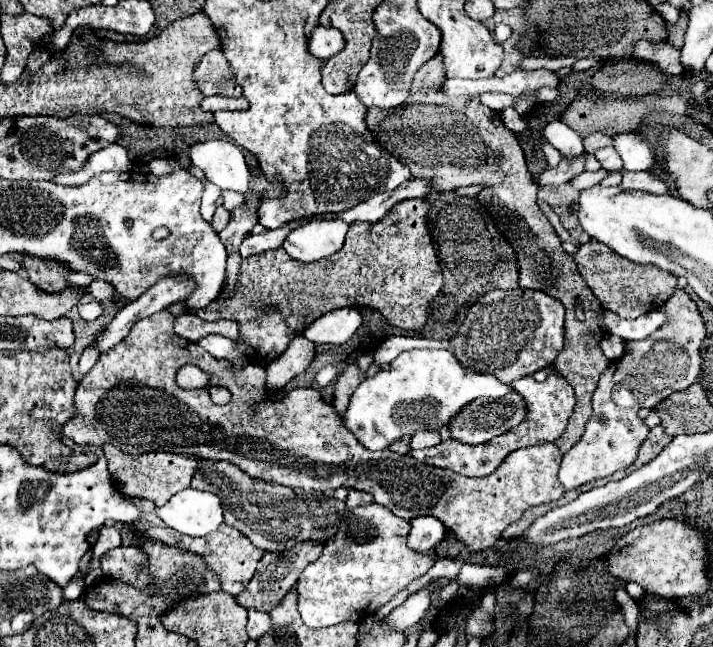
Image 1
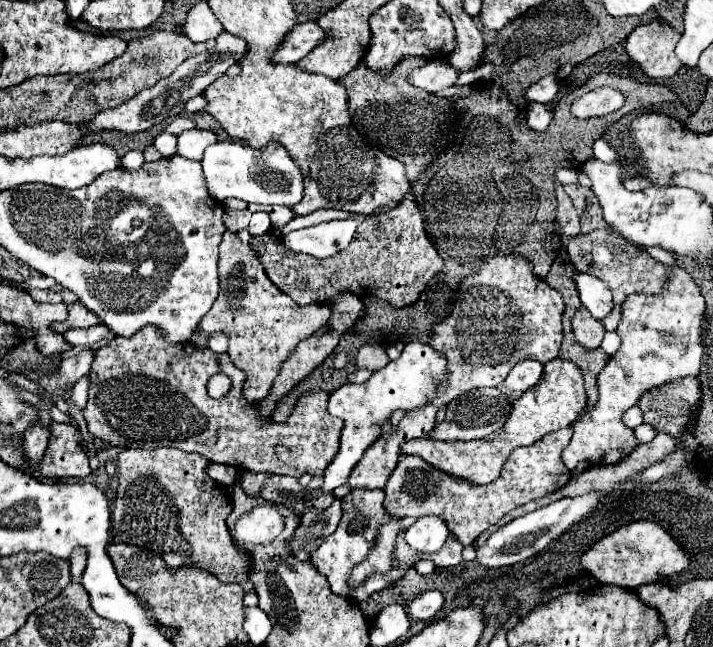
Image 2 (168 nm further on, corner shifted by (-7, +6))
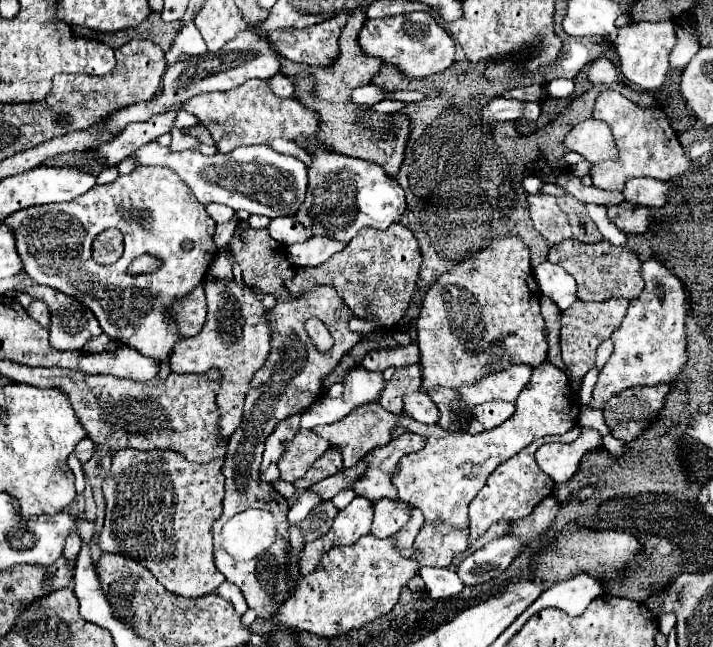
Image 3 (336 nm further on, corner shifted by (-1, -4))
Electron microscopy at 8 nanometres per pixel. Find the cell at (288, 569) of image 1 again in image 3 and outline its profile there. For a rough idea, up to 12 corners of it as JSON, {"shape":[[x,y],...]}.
{"shape":[[321,501],[301,523],[305,541],[325,535],[337,515],[331,501]]}

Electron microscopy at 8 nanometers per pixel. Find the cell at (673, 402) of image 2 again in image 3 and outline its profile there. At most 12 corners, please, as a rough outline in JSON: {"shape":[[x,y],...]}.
{"shape":[[669,385],[629,387],[609,399],[611,435],[637,439],[663,407]]}

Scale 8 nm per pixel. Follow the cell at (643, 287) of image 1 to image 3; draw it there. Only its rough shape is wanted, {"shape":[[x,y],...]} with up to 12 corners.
{"shape":[[567,239],[547,261],[577,281],[581,301],[637,299],[641,261],[609,241]]}

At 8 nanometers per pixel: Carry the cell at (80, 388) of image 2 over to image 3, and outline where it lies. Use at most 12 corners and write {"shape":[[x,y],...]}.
{"shape":[[85,436],[75,447],[81,465],[94,453],[95,443]]}

